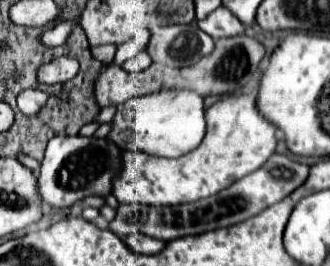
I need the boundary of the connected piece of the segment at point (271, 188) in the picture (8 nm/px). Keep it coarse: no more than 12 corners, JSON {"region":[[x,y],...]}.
{"region":[[273,154],[217,196],[121,204],[109,230],[169,242],[261,214],[309,176]]}

